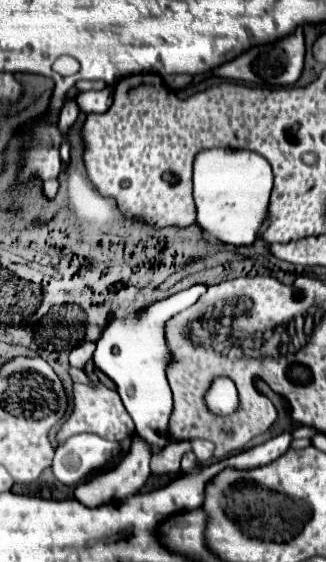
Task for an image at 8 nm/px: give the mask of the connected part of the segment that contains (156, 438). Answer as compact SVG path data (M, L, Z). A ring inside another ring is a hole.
M192 285L190 289L184 289L176 295L154 301L142 311L130 313L122 319L114 319L96 341L94 351L96 367L116 383L122 403L136 423L136 433L142 439L148 439L150 443L168 445L170 441L166 427L173 411L173 397L166 379L168 347L164 341L164 321L184 311L186 307L194 305L204 291L206 285ZM114 347L118 347L118 353L114 353Z

